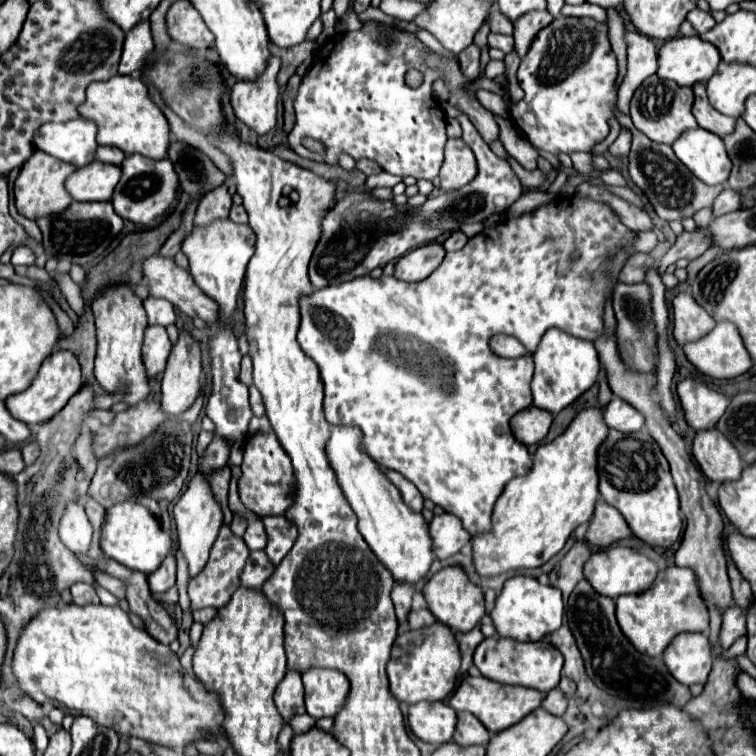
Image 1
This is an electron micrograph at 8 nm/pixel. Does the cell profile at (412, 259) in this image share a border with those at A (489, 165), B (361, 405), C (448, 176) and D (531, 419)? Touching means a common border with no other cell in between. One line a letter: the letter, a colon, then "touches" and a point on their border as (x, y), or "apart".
A: touches (420, 246)
B: touches (424, 278)
C: apart
D: apart

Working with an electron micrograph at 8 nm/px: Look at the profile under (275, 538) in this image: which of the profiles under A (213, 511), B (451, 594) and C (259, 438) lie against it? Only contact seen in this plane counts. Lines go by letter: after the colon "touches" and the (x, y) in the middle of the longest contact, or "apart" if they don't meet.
A: apart
B: apart
C: touches (273, 515)

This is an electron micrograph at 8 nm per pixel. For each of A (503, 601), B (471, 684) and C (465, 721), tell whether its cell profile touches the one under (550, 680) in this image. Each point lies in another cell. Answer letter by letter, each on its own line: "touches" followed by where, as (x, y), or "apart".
A: touches (520, 640)
B: touches (511, 684)
C: apart

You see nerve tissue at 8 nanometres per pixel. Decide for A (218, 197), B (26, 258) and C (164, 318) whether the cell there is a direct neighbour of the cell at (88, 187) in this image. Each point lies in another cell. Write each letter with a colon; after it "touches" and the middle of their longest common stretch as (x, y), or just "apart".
A: apart
B: apart
C: apart

